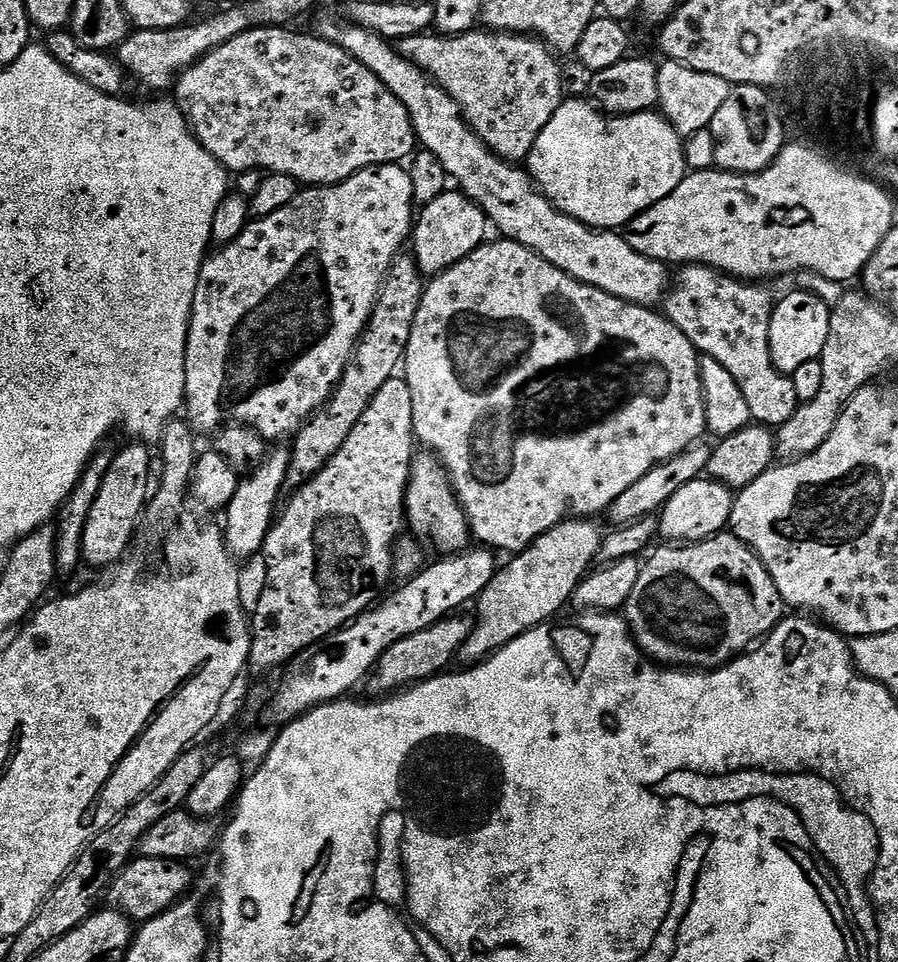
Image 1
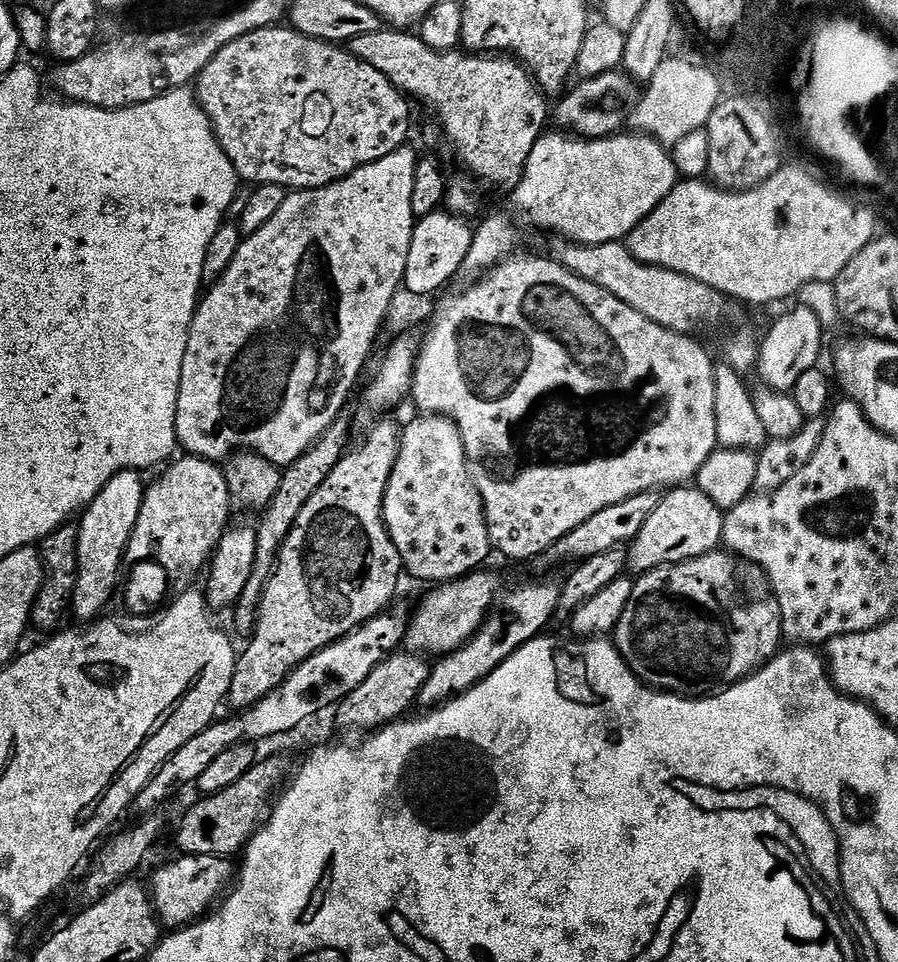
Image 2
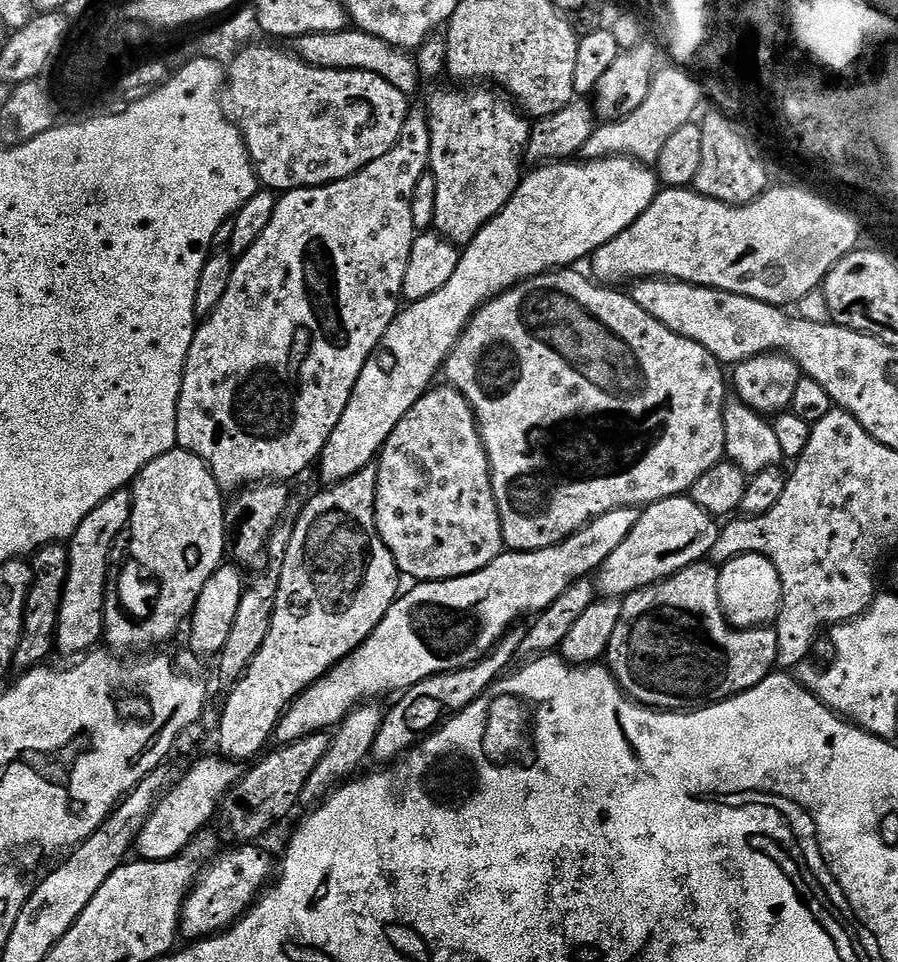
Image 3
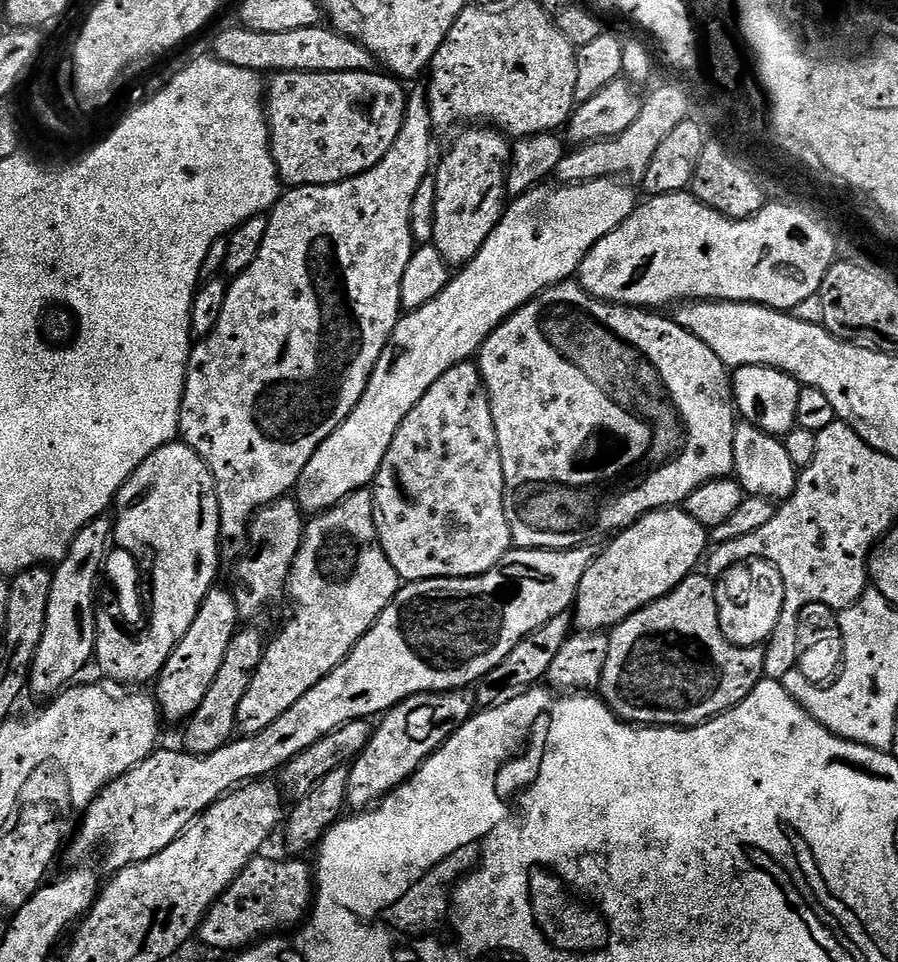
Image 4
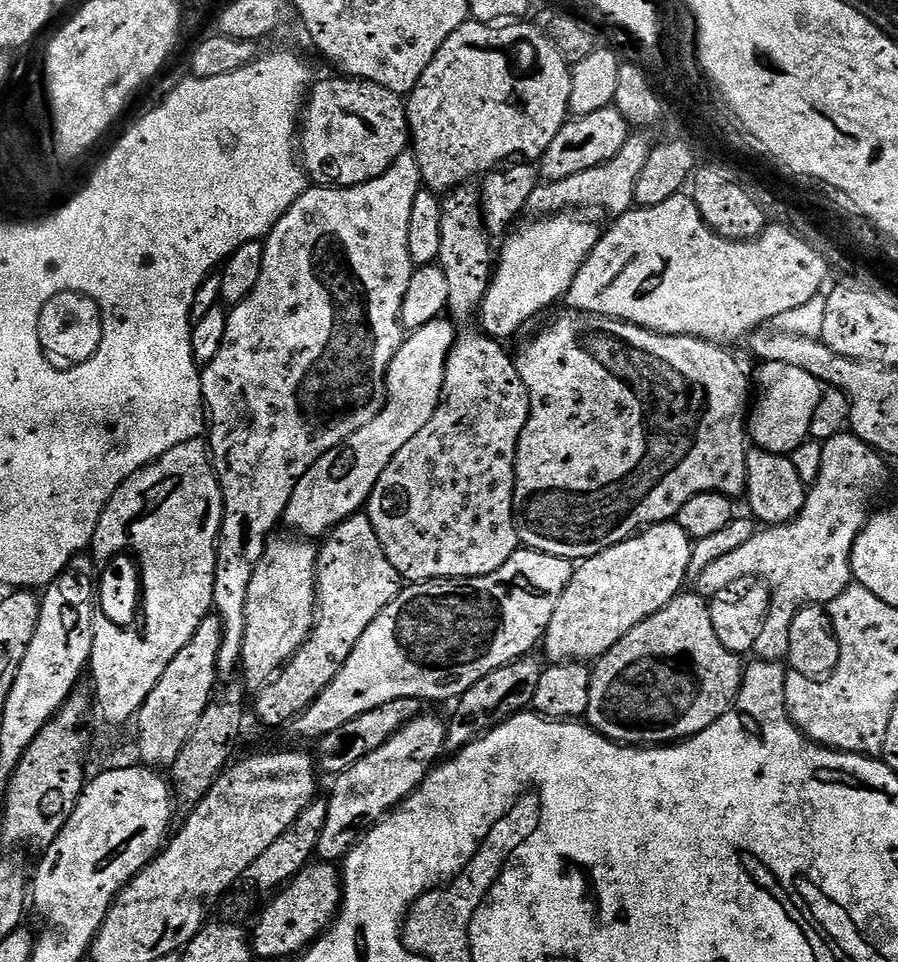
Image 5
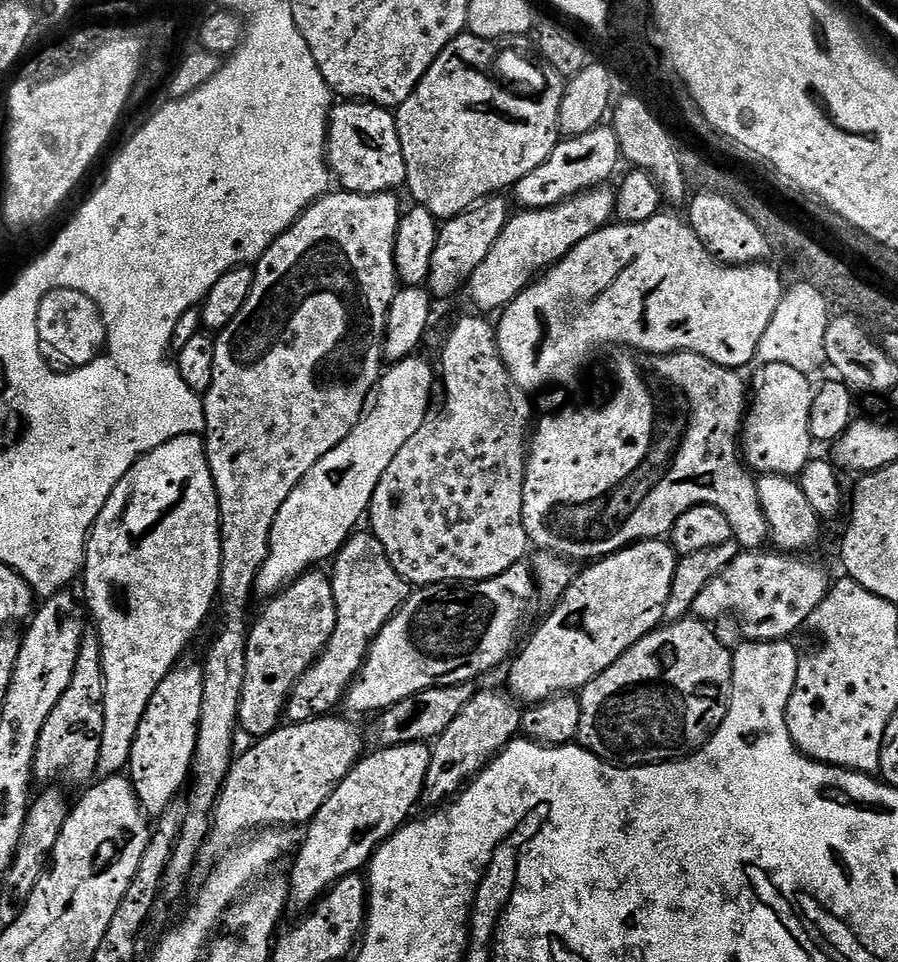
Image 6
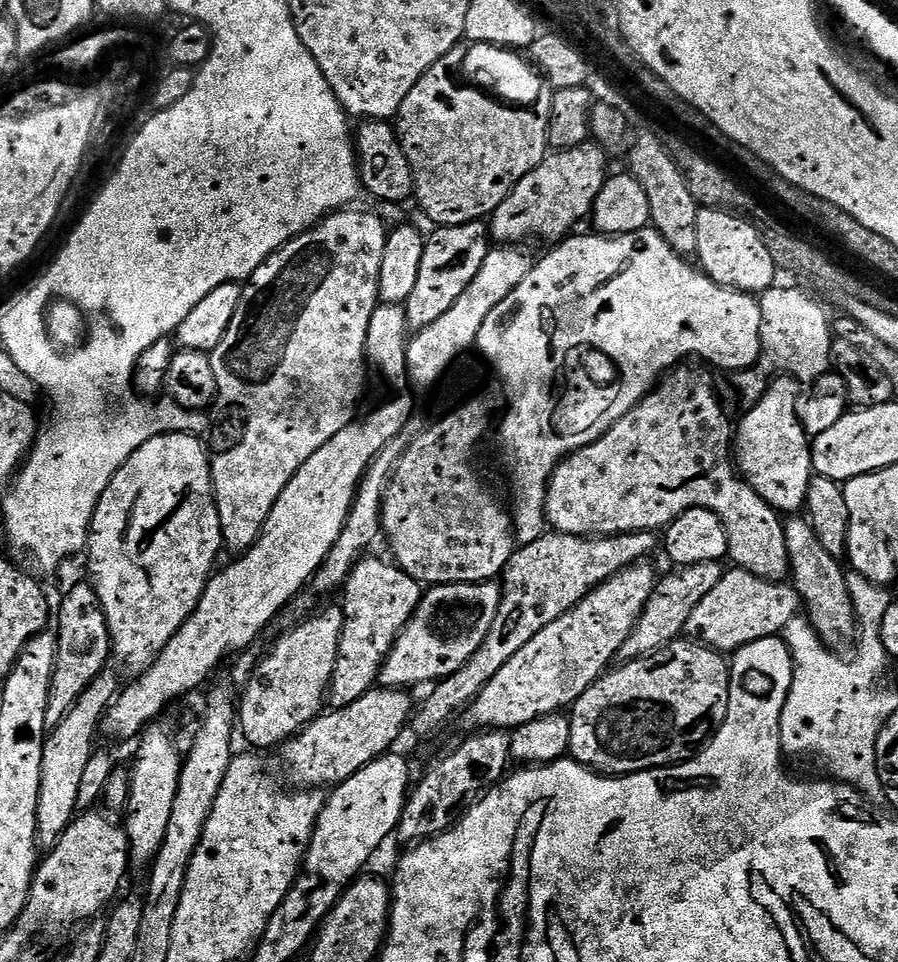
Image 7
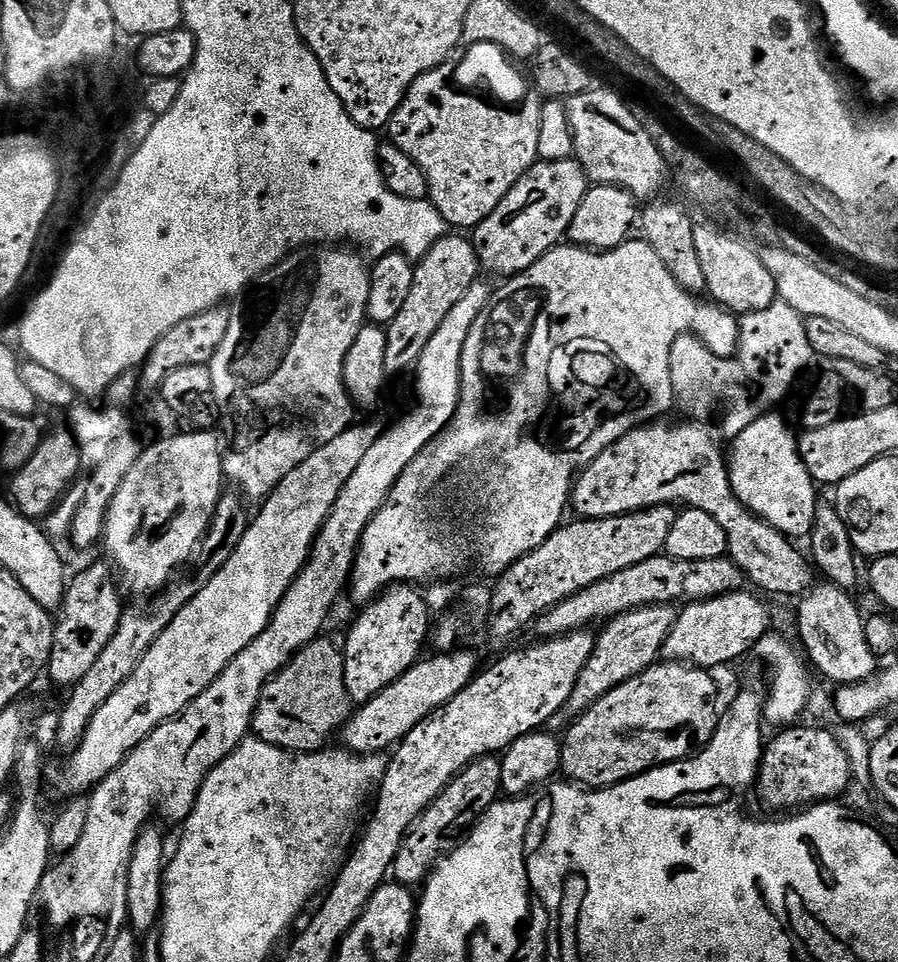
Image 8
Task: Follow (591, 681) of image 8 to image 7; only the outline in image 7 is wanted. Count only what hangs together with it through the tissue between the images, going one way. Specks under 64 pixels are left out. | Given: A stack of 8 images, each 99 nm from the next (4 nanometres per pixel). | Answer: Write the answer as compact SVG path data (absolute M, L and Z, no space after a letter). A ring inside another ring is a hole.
M719 560L714 562L698 562L697 564L685 564L677 567L676 572L669 576L661 575L656 582L656 588L650 594L650 598L644 603L640 617L634 626L632 633L620 648L619 659L627 662L637 660L639 656L649 656L664 648L671 640L681 639L686 622L690 622L690 614L694 614L698 602L722 582L726 568Z

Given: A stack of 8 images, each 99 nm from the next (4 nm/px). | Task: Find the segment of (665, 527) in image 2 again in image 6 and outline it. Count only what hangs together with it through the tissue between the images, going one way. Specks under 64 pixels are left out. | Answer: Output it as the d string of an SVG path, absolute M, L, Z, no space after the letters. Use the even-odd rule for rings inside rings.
M667 539L641 540L629 544L612 556L605 556L589 563L584 573L577 575L560 597L556 608L540 624L540 629L528 640L524 649L521 647L511 661L512 669L508 672L507 691L513 697L529 705L549 700L561 694L576 694L585 688L591 680L598 678L602 670L614 666L630 646L634 646L646 634L655 632L665 623L664 611L674 586L674 570L678 553Z

